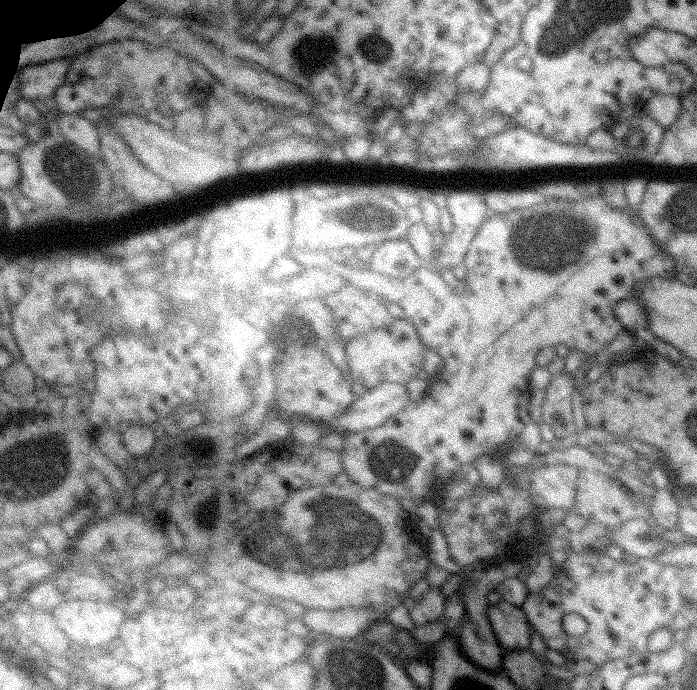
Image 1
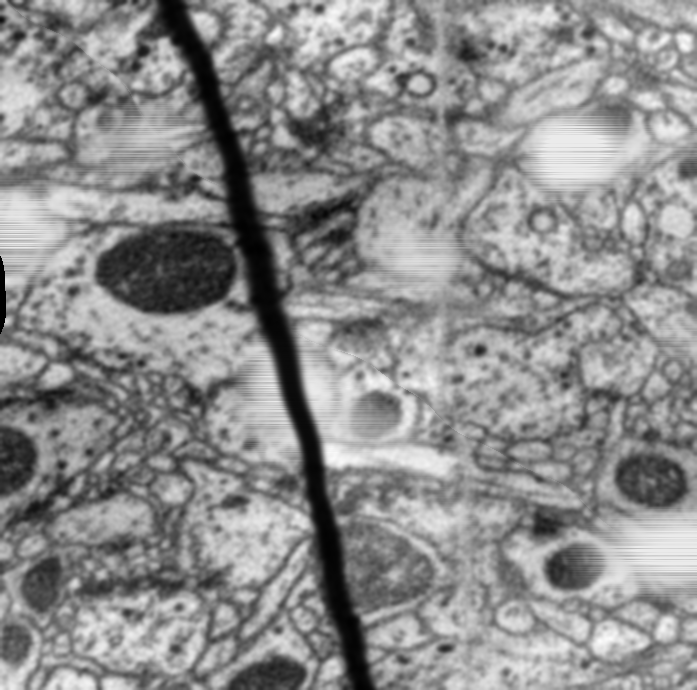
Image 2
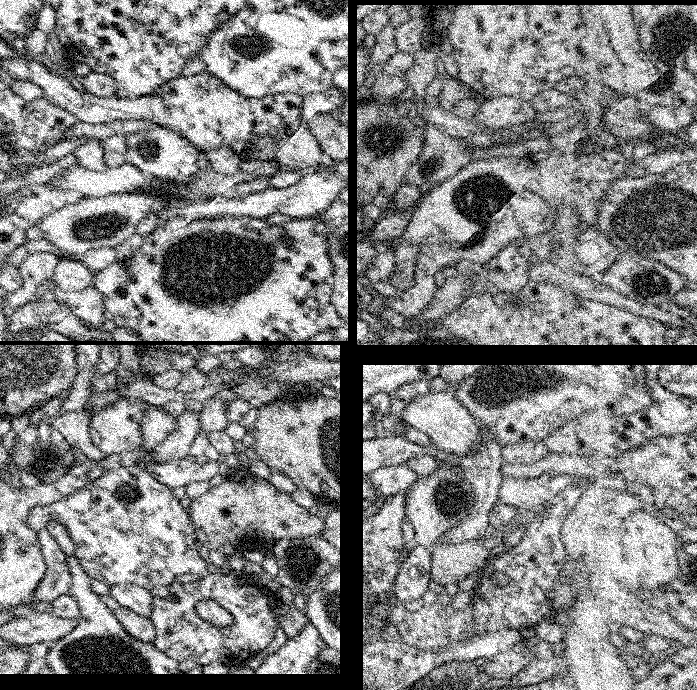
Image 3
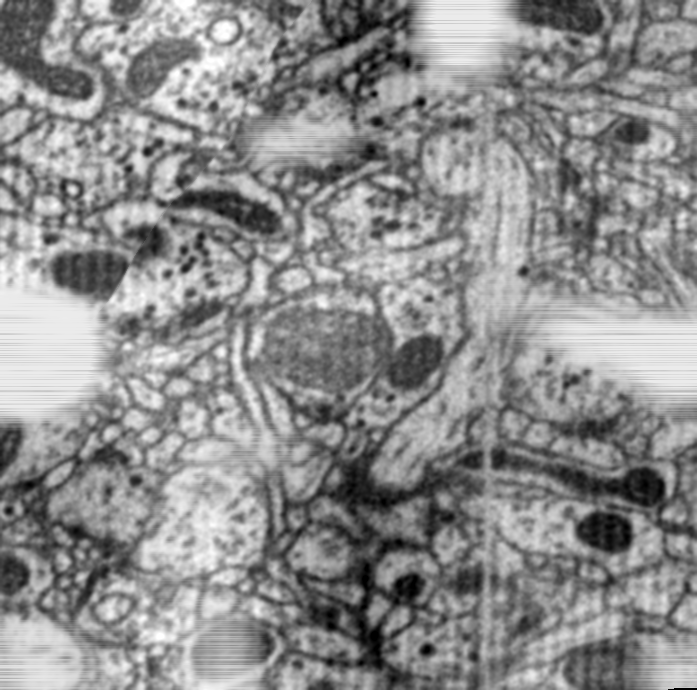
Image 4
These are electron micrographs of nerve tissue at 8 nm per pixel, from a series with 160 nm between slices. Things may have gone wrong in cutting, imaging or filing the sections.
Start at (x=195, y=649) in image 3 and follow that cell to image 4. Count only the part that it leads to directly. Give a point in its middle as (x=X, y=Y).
(x=148, y=624)

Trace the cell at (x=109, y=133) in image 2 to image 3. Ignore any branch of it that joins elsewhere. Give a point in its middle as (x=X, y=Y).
(x=297, y=149)

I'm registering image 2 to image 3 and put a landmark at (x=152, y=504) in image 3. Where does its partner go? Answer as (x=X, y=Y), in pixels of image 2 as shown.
(x=208, y=513)

